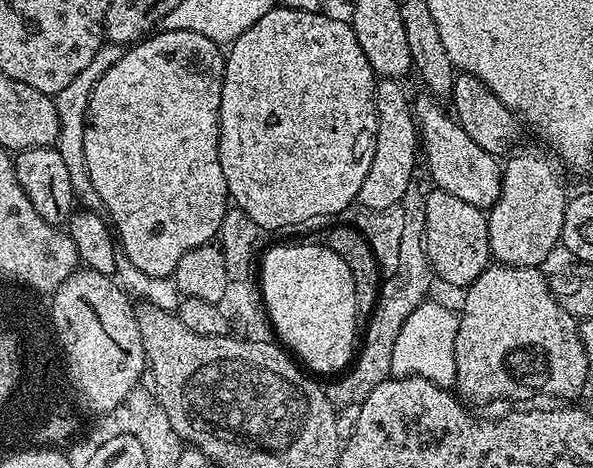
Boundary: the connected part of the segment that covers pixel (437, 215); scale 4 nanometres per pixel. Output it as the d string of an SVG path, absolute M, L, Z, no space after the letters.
M434 188L426 200L424 243L433 275L452 286L467 288L490 265L487 213L466 204L466 200L458 200L458 196L450 196L450 192Z

